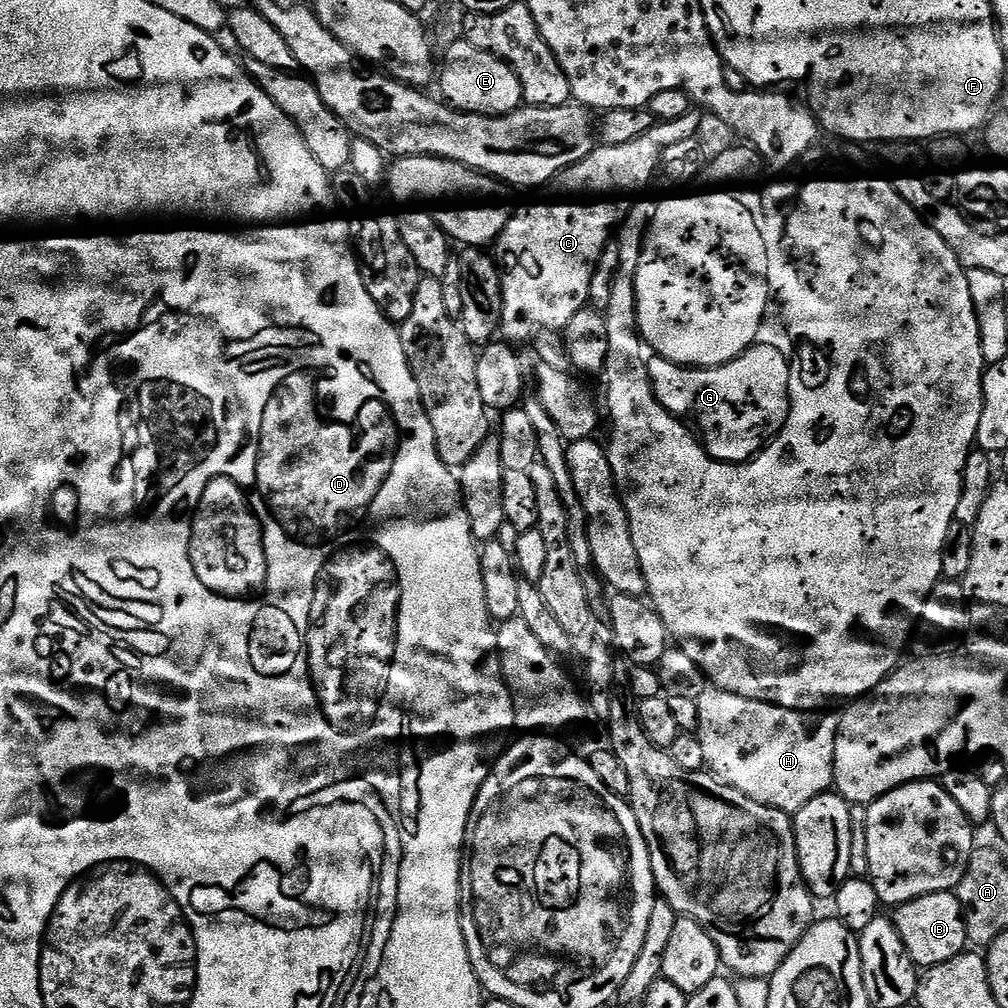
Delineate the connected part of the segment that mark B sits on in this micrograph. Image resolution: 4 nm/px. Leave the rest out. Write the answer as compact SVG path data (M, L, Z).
M955 891L935 892L926 894L922 898L914 898L910 902L899 905L893 912L896 913L891 913L892 925L898 930L917 969L927 970L950 962L969 947L964 911Z

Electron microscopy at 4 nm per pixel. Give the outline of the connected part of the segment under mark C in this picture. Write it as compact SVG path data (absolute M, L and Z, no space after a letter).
M699 111L687 112L677 120L665 120L657 123L646 134L628 144L610 144L597 146L585 160L571 164L556 177L551 185L552 197L540 200L529 208L515 213L508 221L504 233L494 245L495 255L502 265L504 282L504 313L500 323L500 332L508 342L515 341L516 324L533 324L533 329L546 332L560 332L589 303L590 282L600 261L604 248L613 239L618 225L626 215L624 199L651 185L652 175L658 166L658 158L666 146L674 142L693 139L700 128Z

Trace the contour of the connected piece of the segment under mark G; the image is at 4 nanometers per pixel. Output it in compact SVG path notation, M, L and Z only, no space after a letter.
M758 348L744 360L721 368L691 369L670 363L658 355L647 359L652 379L656 384L657 396L664 408L683 412L686 416L699 419L701 424L781 424L787 420L790 374L779 353L770 348Z

